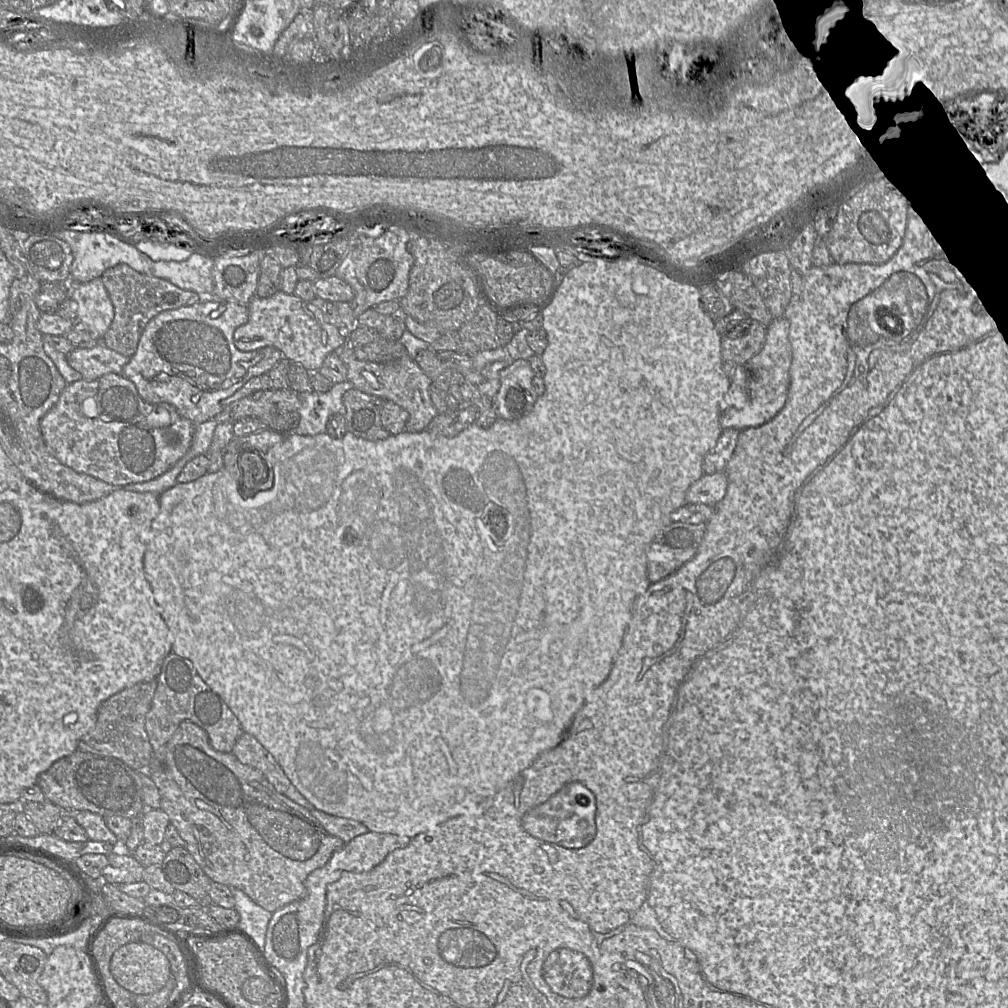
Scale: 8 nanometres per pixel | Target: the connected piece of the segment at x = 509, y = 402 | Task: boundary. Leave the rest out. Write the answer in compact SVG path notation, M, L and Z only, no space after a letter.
M525 359L510 361L510 364L500 371L500 388L495 397L499 418L516 420L525 416L532 410L539 397L532 385L532 380L535 376L529 361Z

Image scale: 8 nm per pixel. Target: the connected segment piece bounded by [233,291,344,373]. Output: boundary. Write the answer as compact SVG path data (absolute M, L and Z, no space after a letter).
M279 291L267 298L255 296L247 308L248 322L238 327L233 334L234 345L242 352L272 346L280 350L284 358L301 364L313 373L318 372L327 355L344 343L344 332L341 329L330 324L318 307L294 294Z

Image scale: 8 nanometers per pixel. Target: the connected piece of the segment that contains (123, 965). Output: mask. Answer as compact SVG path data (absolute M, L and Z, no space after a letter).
M128 943L118 948L110 961L115 981L135 995L151 995L160 991L170 977L166 956L145 943Z

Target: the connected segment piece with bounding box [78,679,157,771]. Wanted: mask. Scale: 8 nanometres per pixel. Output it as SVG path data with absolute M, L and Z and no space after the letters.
M157 680L138 683L103 701L97 710L95 727L78 741L78 749L116 758L136 771L147 771L154 761L152 746L145 730L145 718L152 704Z

